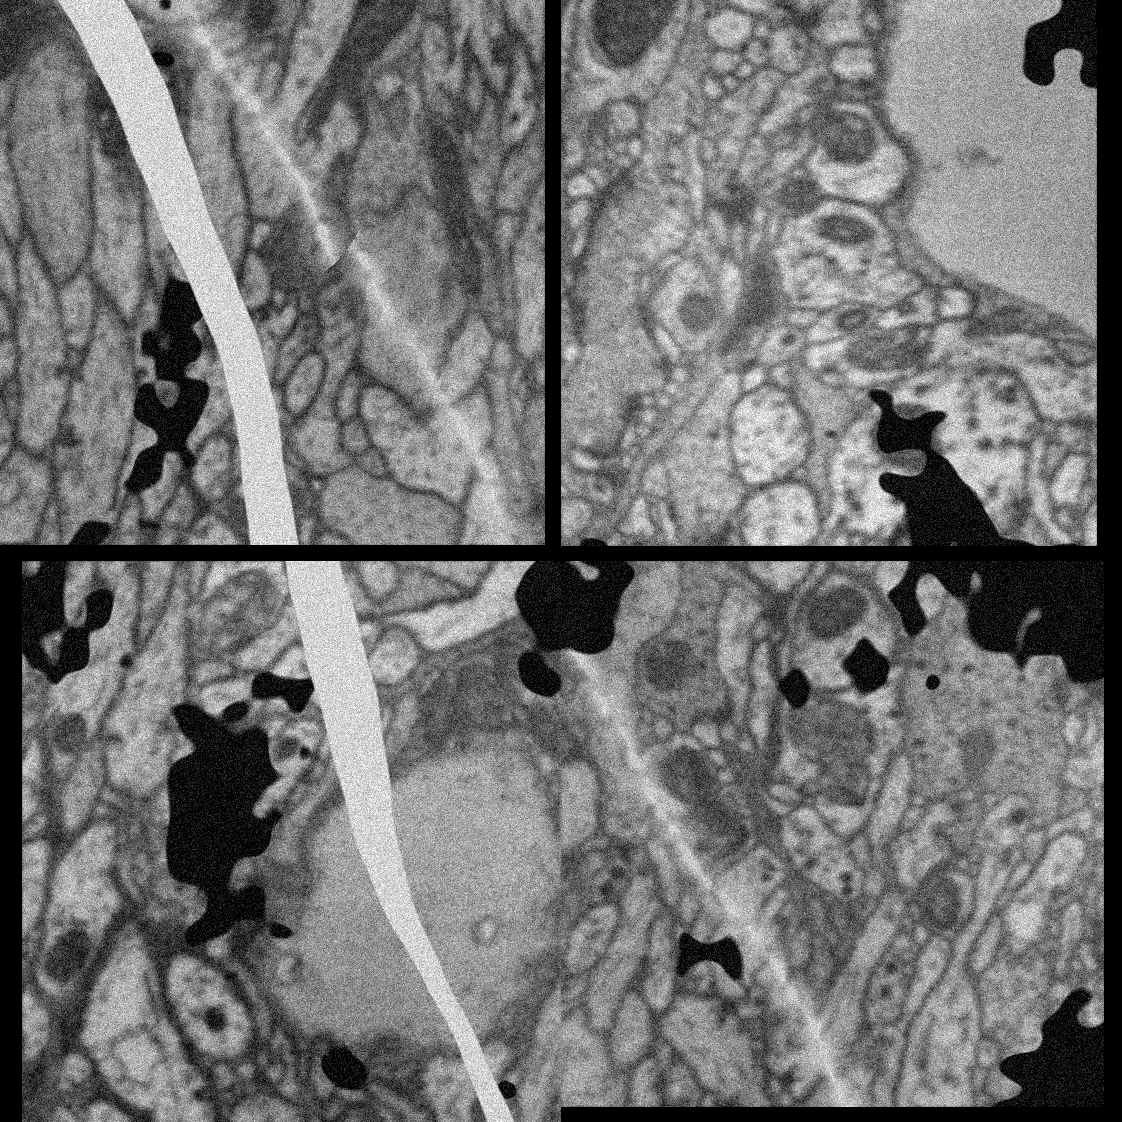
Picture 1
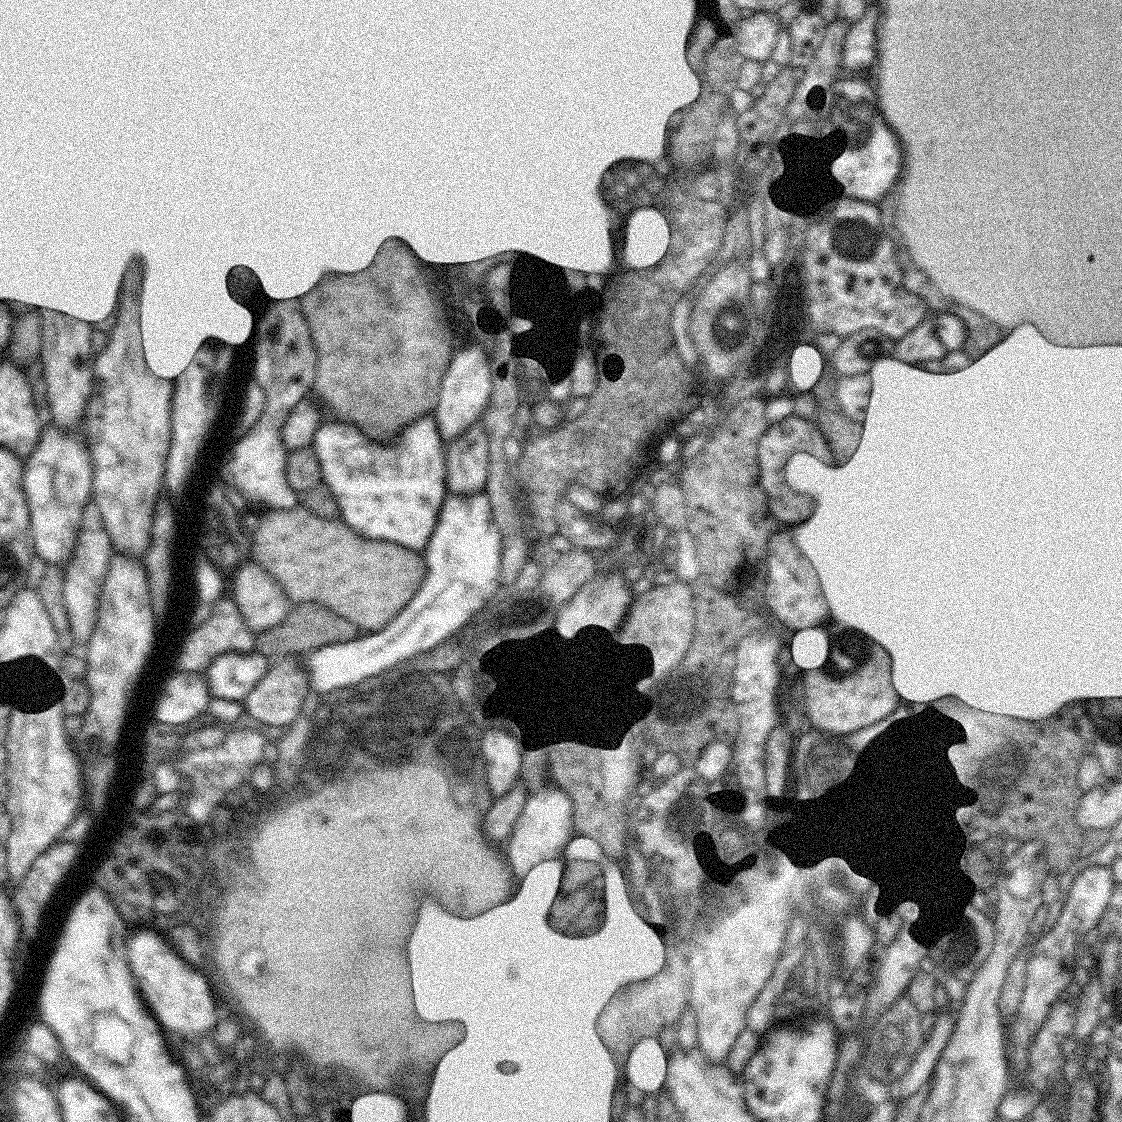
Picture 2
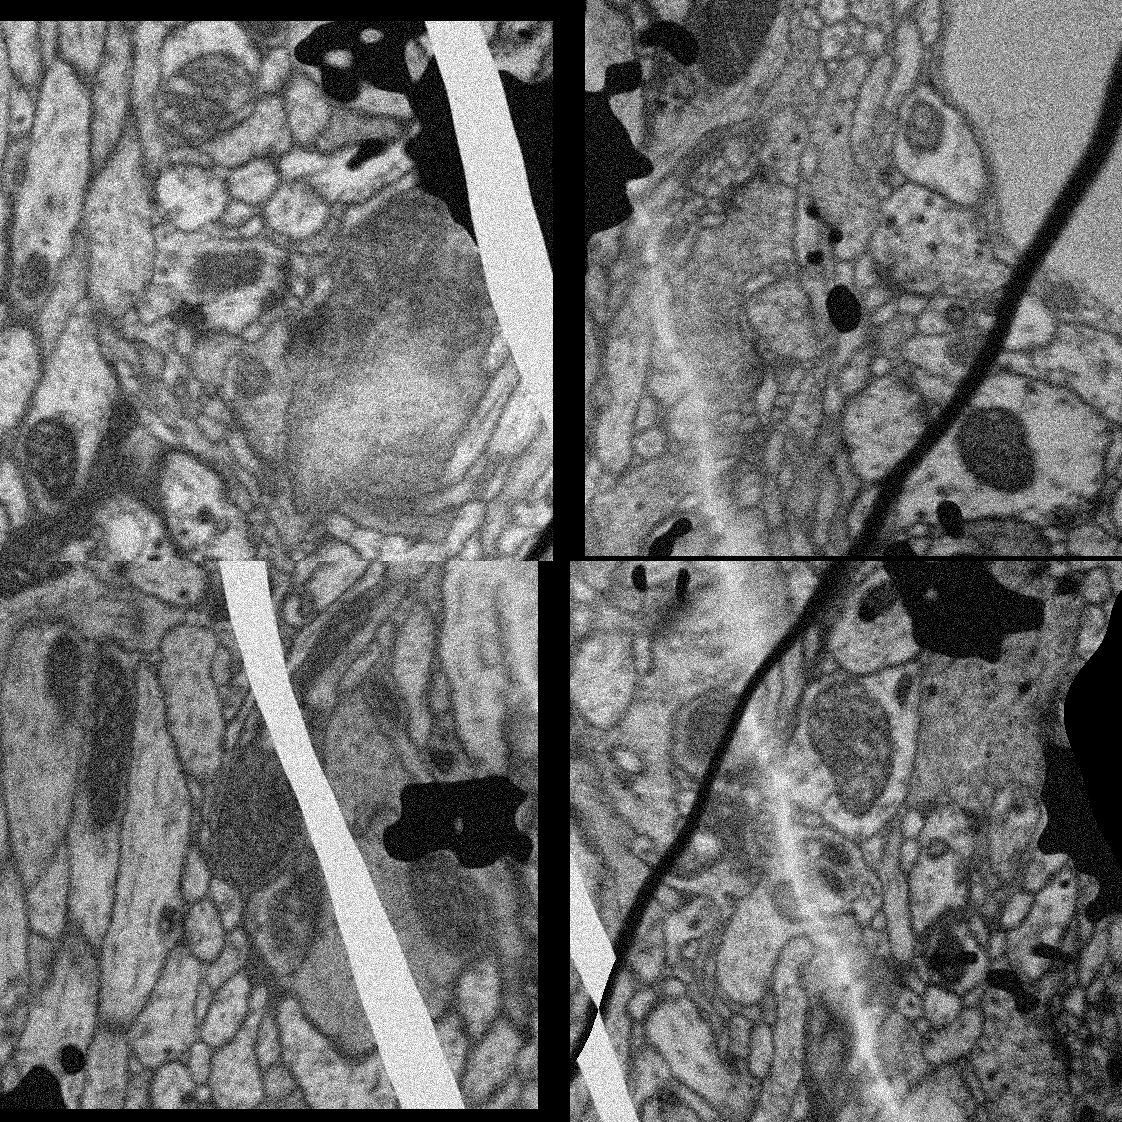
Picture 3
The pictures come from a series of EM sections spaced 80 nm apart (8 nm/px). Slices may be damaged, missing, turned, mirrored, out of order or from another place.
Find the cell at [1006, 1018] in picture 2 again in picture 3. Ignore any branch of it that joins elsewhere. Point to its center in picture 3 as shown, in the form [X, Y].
[958, 1039]

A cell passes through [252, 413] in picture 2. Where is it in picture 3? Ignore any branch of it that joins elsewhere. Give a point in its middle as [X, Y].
[230, 1007]

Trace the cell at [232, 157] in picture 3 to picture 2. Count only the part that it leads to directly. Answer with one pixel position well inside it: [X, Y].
[227, 633]

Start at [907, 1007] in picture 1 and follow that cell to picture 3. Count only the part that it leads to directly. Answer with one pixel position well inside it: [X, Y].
[940, 1007]

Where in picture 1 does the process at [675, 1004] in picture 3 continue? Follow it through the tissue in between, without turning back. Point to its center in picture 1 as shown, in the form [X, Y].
[728, 1054]

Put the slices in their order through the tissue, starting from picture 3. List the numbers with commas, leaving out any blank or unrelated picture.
3, 1, 2

